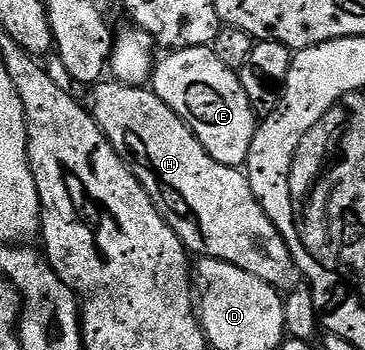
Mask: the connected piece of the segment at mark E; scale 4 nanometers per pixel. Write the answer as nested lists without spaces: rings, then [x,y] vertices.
[[[210,46],[206,47],[184,47],[172,50],[170,53],[156,62],[149,80],[150,90],[173,113],[177,113],[187,128],[191,130],[201,141],[201,145],[217,161],[226,167],[242,168],[249,157],[249,149],[253,145],[253,137],[257,126],[257,116],[255,110],[251,108],[249,97],[245,97],[245,89],[241,85],[238,74],[229,69],[229,65],[224,65],[221,57]]]

